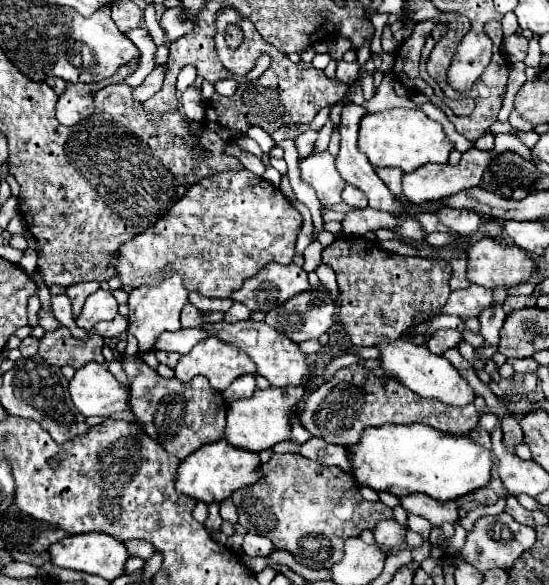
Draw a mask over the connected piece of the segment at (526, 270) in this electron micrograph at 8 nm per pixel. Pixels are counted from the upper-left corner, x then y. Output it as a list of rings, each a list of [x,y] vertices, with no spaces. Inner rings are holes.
[[[481,238],[467,252],[469,252],[467,254],[469,256],[467,258],[469,260],[467,280],[475,282],[479,286],[493,290],[493,288],[505,284],[507,288],[511,288],[511,286],[517,286],[533,276],[533,260],[523,250],[517,250],[517,246],[513,246],[513,244],[501,244],[501,242],[495,242],[491,238]]]

